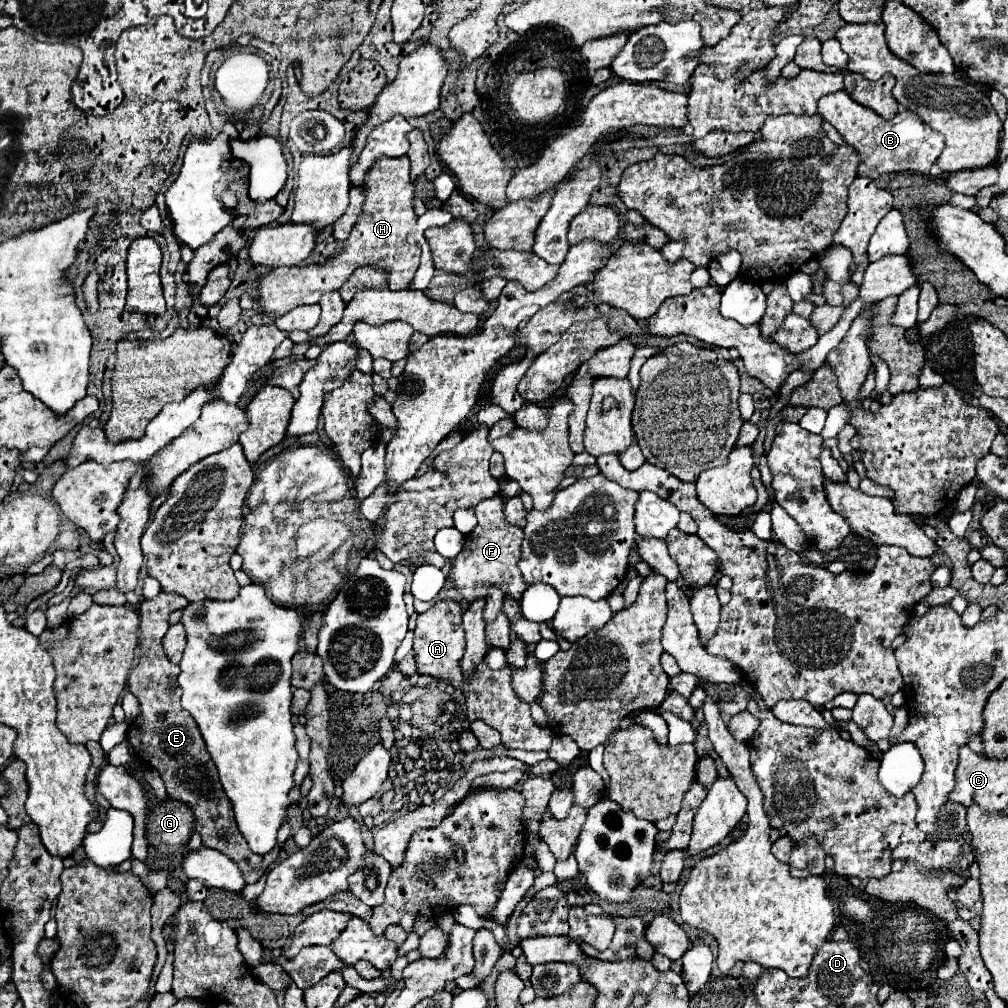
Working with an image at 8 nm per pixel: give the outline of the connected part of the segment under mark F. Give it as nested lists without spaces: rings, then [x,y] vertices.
[[[498,496],[486,498],[478,503],[474,508],[478,520],[474,528],[474,538],[466,538],[462,552],[454,558],[450,566],[448,580],[454,582],[454,588],[466,598],[468,604],[472,604],[476,598],[484,598],[486,590],[490,588],[488,584],[496,584],[496,588],[502,588],[504,582],[504,592],[516,600],[520,600],[524,590],[528,588],[524,586],[524,580],[520,578],[520,570],[516,566],[520,556],[520,544],[522,544],[522,528],[508,526],[504,522],[502,508],[504,502]]]

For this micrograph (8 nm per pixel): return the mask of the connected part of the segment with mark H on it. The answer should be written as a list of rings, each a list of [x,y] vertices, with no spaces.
[[[406,156],[400,158],[380,158],[366,174],[366,202],[362,206],[362,216],[354,224],[352,234],[348,236],[344,250],[324,264],[294,266],[294,268],[274,268],[258,278],[258,304],[262,314],[276,318],[294,310],[300,304],[320,302],[320,294],[330,290],[340,290],[340,286],[352,276],[352,272],[362,264],[372,264],[376,268],[388,270],[390,290],[404,290],[410,286],[418,264],[420,264],[420,246],[408,246],[408,234],[416,226],[416,212],[412,206],[414,200],[414,182],[410,180],[410,162]]]

